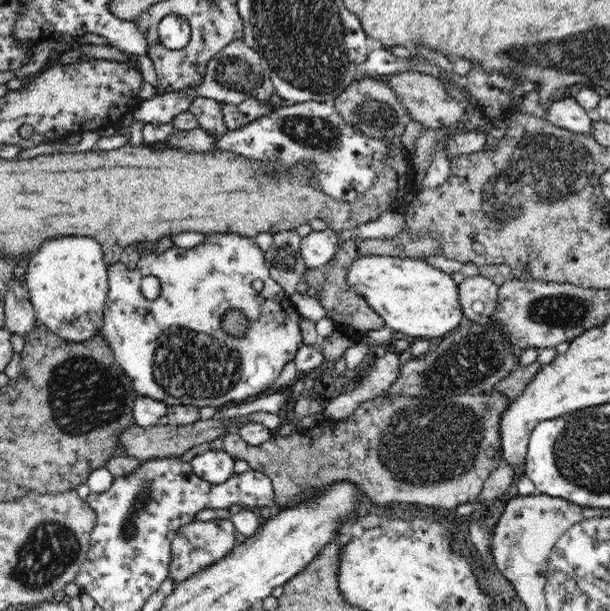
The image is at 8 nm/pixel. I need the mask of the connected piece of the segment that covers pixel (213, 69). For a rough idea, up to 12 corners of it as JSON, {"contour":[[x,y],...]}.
{"contour":[[243,39],[208,61],[197,96],[270,101],[261,56]]}

